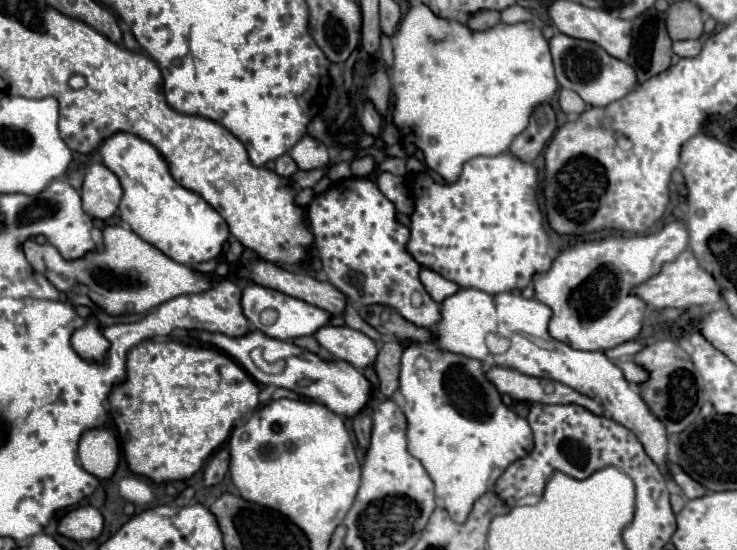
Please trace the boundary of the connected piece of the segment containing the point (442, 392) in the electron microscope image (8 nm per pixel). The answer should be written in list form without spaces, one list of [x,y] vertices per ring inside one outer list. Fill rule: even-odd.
[[[409,344],[401,358],[399,388],[392,398],[396,397],[405,398],[402,408],[409,422],[409,452],[417,460],[421,460],[423,468],[429,472],[435,484],[435,494],[443,498],[445,510],[457,524],[463,524],[467,520],[477,498],[493,490],[497,478],[505,472],[505,468],[529,454],[533,448],[533,434],[527,420],[519,418],[501,402],[497,388],[487,380],[483,364],[479,360],[445,352],[431,344]]]

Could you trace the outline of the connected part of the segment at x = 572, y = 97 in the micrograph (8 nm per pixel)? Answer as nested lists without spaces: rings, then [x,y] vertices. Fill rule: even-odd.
[[[565,88],[559,90],[559,104],[565,114],[581,114],[587,108],[587,104],[581,102],[581,98],[577,98],[577,94],[573,94],[573,90],[565,90]]]

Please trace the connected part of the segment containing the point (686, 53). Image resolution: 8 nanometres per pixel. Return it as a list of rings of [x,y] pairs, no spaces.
[[[681,40],[673,42],[673,52],[681,58],[695,58],[701,52],[701,42],[699,40]]]

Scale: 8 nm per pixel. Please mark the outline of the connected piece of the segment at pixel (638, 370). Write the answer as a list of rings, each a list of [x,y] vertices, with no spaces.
[[[621,362],[619,368],[623,370],[625,378],[627,378],[629,382],[633,382],[633,384],[641,384],[641,382],[647,380],[647,372],[645,372],[641,366],[637,366],[635,362]]]

